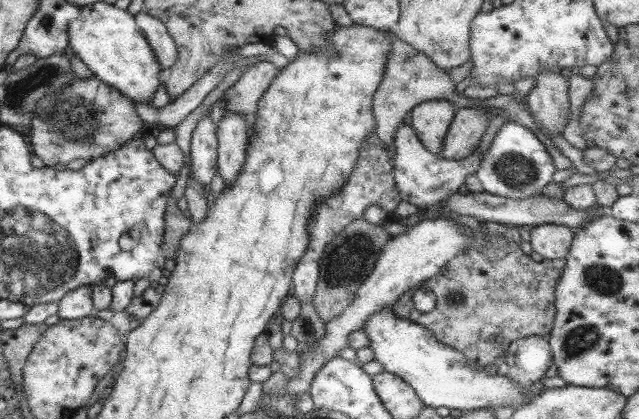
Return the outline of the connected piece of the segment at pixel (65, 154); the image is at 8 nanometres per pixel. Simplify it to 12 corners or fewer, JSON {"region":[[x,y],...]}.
{"region":[[94,76],[37,101],[29,125],[46,167],[120,149],[144,124]]}

